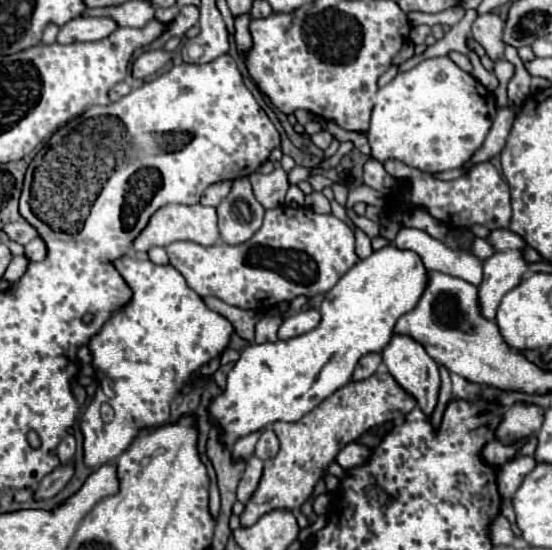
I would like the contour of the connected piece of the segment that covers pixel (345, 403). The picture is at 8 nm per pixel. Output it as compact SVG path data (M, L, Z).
M375 373L371 375L369 379L363 379L359 383L347 383L345 387L337 389L333 395L329 395L321 405L317 405L311 413L303 415L303 419L295 421L295 423L275 423L273 425L273 431L275 435L279 437L279 443L281 443L281 449L275 457L267 459L265 461L265 471L263 471L263 477L259 481L259 487L255 489L255 493L251 495L251 499L247 499L245 503L245 511L241 513L241 527L251 527L253 523L257 523L265 513L269 511L275 511L275 509L299 509L313 493L315 489L315 483L325 475L329 463L335 461L337 453L347 445L347 443L353 443L357 441L365 431L369 431L371 427L377 427L377 425L383 425L387 421L393 421L395 419L395 411L403 411L403 413L409 413L413 407L415 407L415 399L411 395L407 395L399 383L389 375L389 373Z

